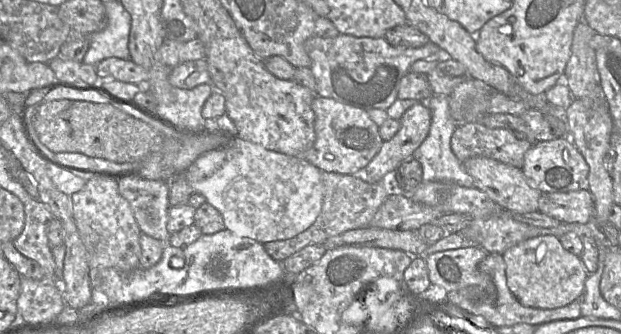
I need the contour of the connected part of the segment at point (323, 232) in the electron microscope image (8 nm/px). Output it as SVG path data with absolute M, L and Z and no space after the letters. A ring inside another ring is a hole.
M322 171L323 201L315 222L305 231L287 240L264 243L265 251L276 261L282 262L310 244L324 243L328 238L345 231L370 225L377 210L388 196L383 184L368 183L353 174Z

